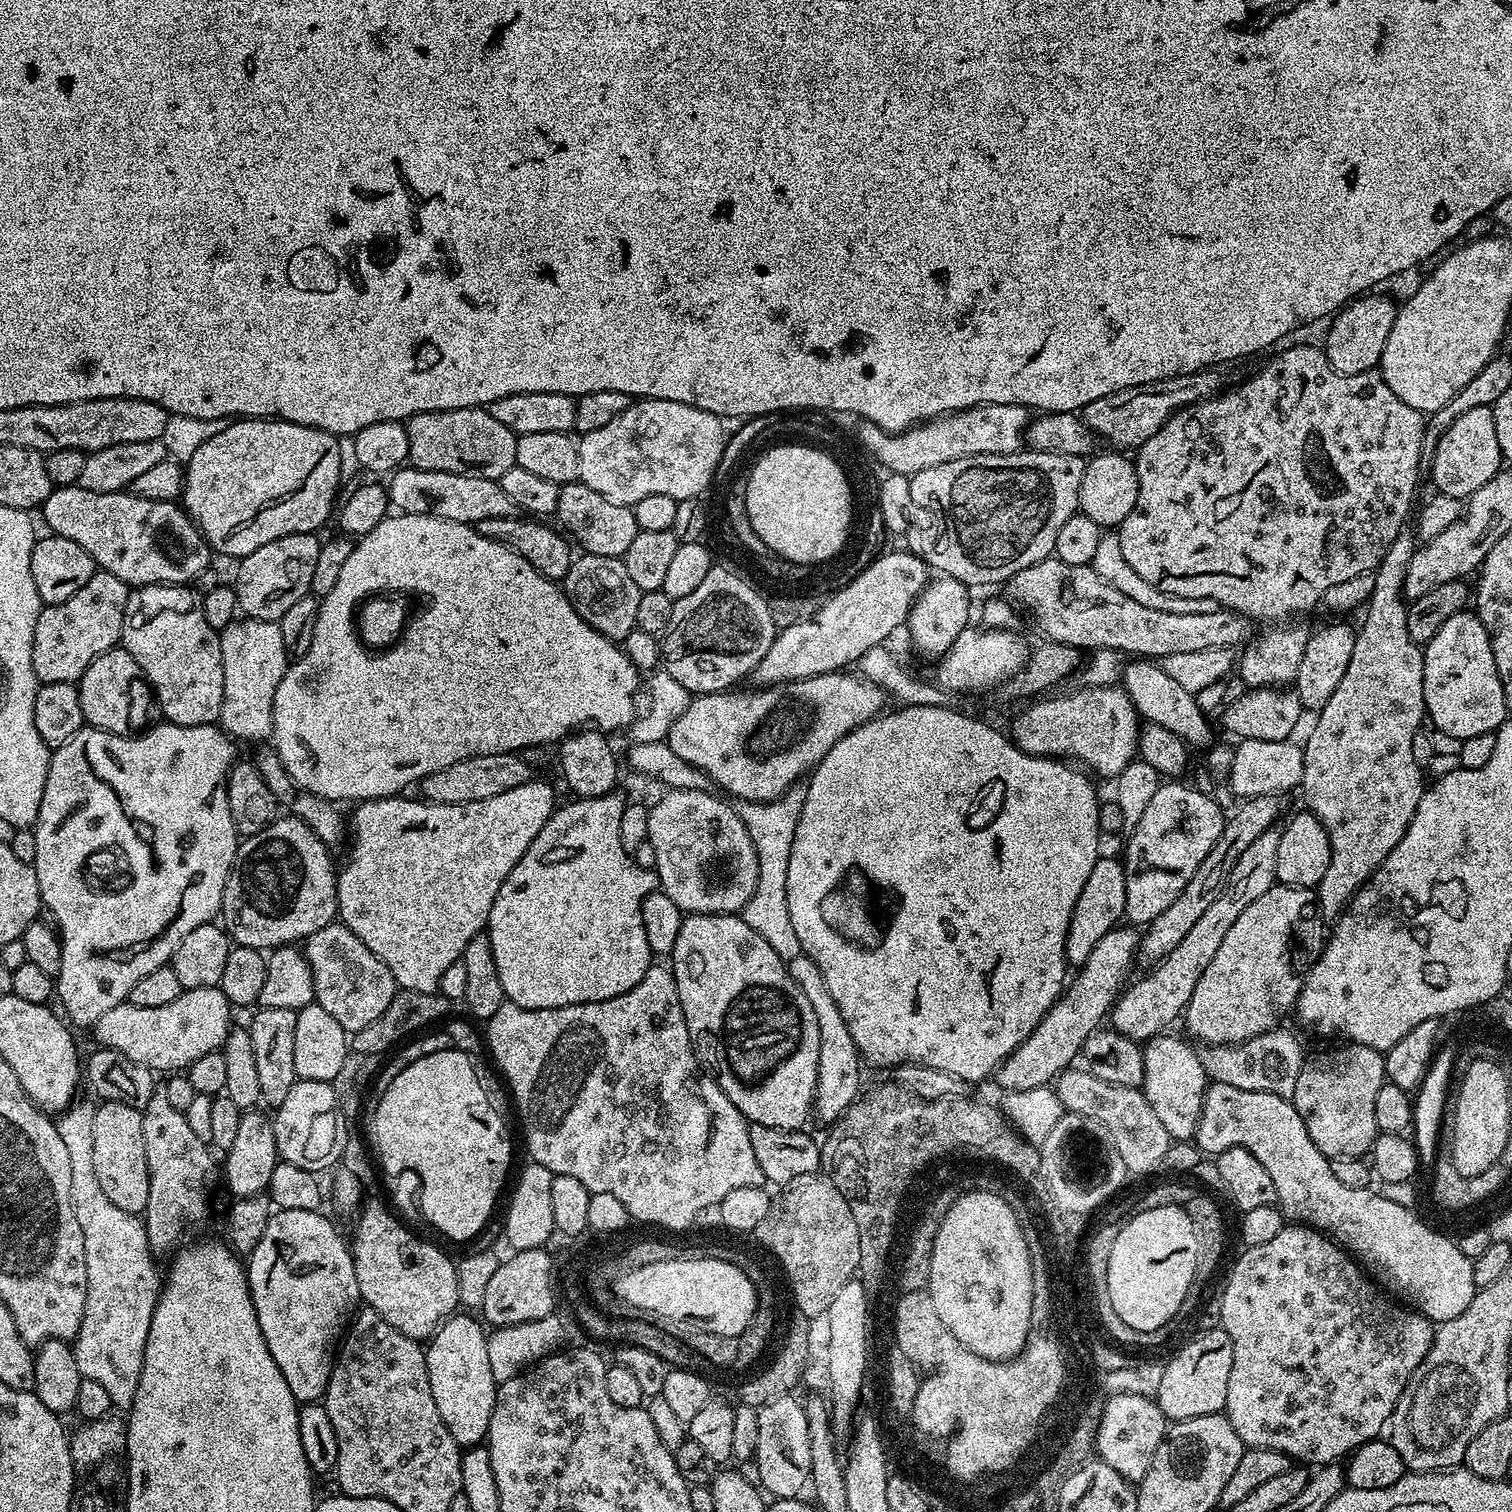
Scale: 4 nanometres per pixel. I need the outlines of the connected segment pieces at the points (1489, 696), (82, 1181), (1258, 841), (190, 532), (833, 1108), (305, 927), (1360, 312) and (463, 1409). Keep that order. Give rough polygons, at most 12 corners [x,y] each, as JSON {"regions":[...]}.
{"regions":[[[1446,618],[1423,645],[1431,727],[1460,741],[1510,710],[1486,626]],[[96,1108],[59,1113],[86,1246],[81,1377],[127,1410],[160,1296],[143,1219],[94,1174]],[[1280,828],[1238,854],[1224,889],[1110,1013],[1147,1042],[1181,1019],[1210,958],[1277,883]],[[53,487],[49,533],[129,586],[184,586],[208,543],[175,500]],[[787,961],[818,1018],[815,1119],[832,1126],[861,1095],[860,1051],[826,978]],[[281,815],[237,843],[220,916],[239,947],[337,919],[338,868]],[[1357,296],[1331,317],[1322,347],[1335,372],[1379,365],[1398,308]],[[453,1314],[427,1341],[434,1406],[454,1442],[485,1443],[498,1381],[489,1333]]]}

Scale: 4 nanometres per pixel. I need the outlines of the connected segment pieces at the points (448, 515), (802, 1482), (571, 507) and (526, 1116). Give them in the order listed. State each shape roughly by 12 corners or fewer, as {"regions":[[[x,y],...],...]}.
{"regions":[[[401,466],[386,484],[401,513],[475,526],[514,512],[499,482]],[[795,1395],[760,1408],[758,1484],[790,1500],[810,1484],[810,1434]],[[560,485],[555,519],[590,556],[623,558],[641,532],[629,505]],[[676,979],[505,1002],[529,1157],[691,1229],[763,1185]]]}

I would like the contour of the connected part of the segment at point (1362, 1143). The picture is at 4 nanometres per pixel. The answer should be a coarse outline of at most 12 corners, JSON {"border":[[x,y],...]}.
{"border":[[1341,1043],[1290,1098],[1329,1158],[1370,1151],[1384,1052]]}

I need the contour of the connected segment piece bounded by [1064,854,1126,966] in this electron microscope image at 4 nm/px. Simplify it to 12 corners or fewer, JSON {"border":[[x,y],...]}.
{"border":[[1101,855],[1066,934],[1064,958],[1079,966],[1125,919],[1123,863]]}

